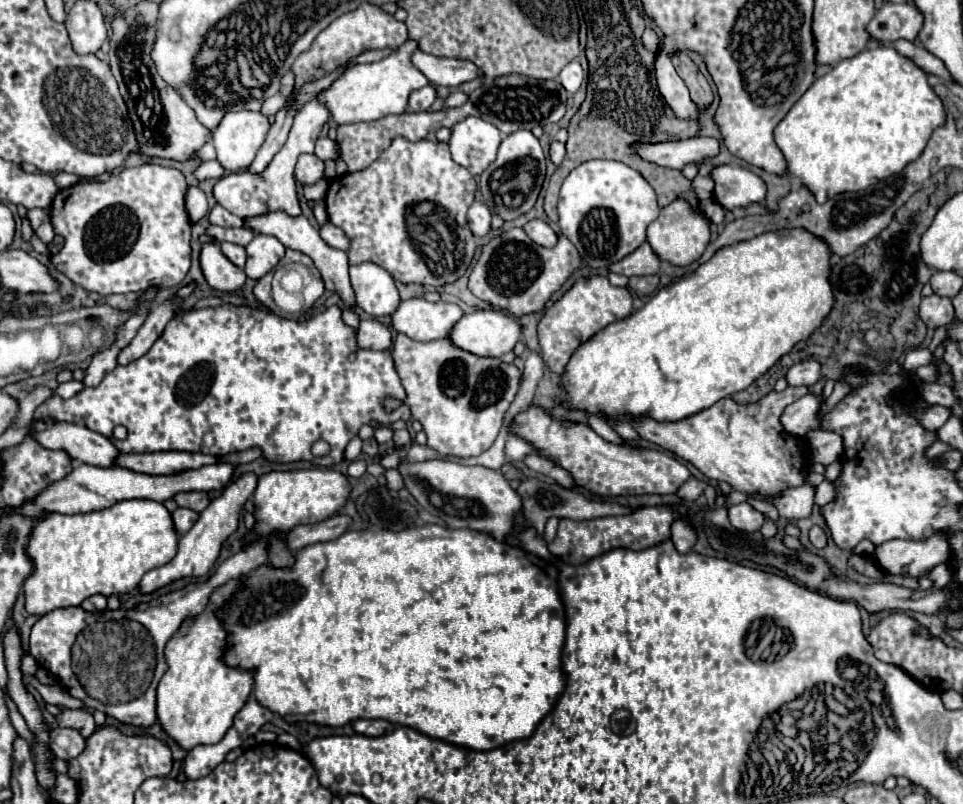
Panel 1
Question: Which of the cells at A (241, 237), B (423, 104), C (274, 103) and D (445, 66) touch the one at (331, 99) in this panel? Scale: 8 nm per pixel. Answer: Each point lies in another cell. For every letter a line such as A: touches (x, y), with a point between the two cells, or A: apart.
A: apart
B: touches (414, 90)
C: apart
D: touches (416, 67)

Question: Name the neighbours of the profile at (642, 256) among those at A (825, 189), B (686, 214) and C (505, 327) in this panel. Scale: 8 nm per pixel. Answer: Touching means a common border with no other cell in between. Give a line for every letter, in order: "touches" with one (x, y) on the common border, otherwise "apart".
A: apart
B: touches (653, 251)
C: apart

